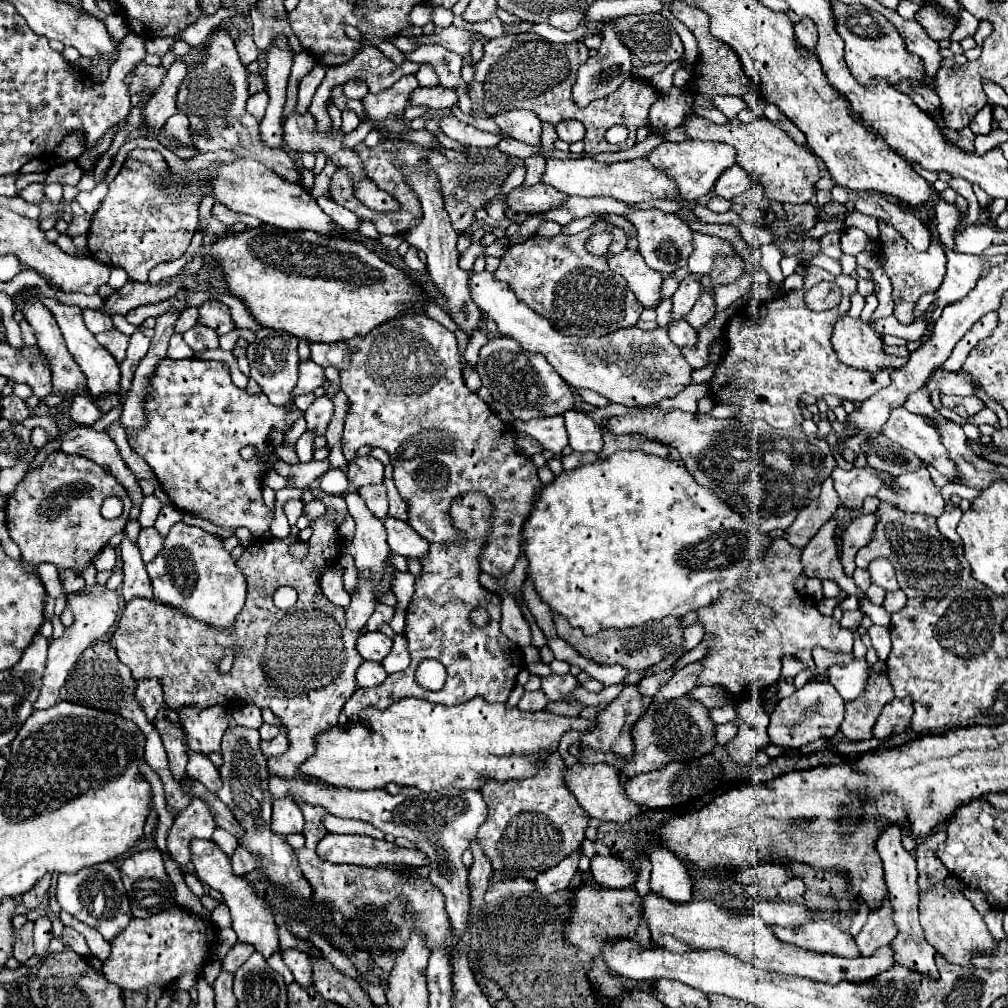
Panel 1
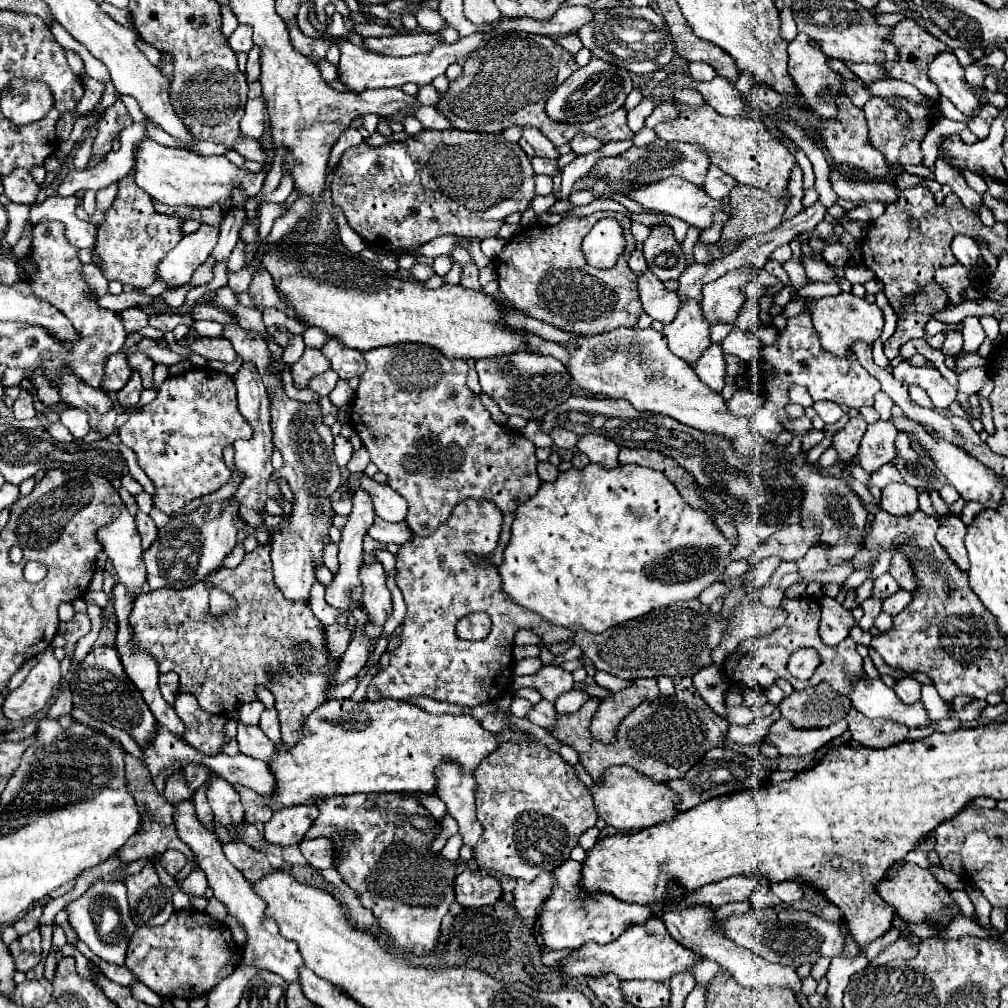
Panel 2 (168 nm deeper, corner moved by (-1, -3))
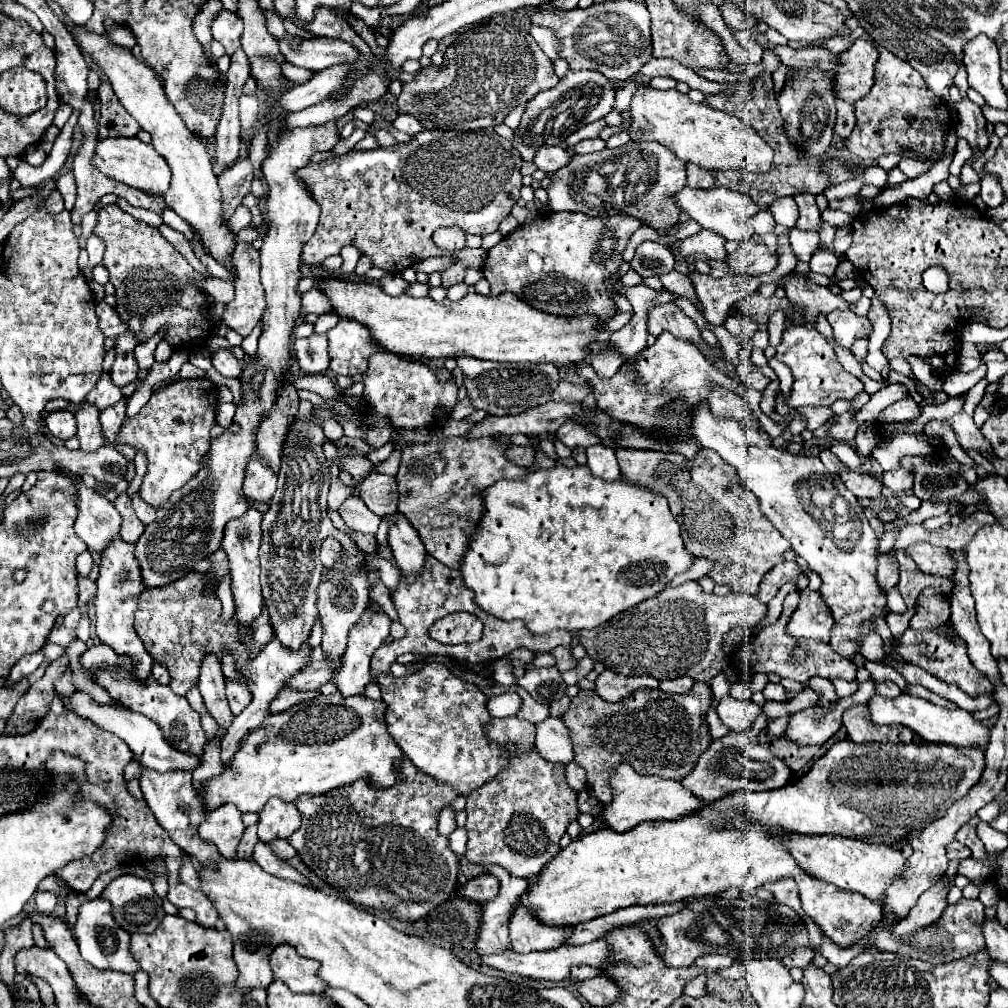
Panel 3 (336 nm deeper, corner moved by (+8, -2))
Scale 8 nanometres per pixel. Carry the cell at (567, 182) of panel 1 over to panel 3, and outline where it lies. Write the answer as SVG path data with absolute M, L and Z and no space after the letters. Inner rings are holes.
M686 186L674 196L674 200L676 200L676 206L686 210L688 216L692 220L696 220L702 228L712 230L712 232L724 236L726 240L738 240L738 242L750 236L750 234L744 234L746 218L750 218L750 216L757 214L761 210L759 205L754 200L750 200L748 196L732 192L732 190L726 190L726 188L694 190L694 188Z

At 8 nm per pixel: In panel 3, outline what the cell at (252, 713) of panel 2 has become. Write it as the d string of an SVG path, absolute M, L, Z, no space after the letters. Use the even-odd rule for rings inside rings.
M226 678L226 698L234 716L238 716L250 704L250 692L246 690L246 686L232 678Z

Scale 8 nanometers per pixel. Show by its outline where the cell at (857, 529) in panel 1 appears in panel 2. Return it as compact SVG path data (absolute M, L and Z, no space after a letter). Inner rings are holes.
M813 545L799 561L799 573L805 577L805 581L843 585L853 573L853 565L827 565L827 545Z

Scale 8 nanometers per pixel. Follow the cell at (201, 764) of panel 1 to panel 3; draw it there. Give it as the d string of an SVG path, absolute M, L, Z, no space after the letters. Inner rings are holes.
M227 804L208 812L208 818L198 828L198 836L214 844L224 858L236 858L244 828L242 812L235 805Z

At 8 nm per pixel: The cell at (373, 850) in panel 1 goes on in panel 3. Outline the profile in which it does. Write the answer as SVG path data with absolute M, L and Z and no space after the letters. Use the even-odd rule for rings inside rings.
M274 840L274 842L270 842L268 846L270 846L270 850L272 850L278 858L282 858L282 860L290 860L290 858L296 856L296 850L294 850L286 840Z

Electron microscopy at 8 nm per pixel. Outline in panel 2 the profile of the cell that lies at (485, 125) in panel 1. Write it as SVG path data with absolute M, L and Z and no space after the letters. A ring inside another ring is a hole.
M432 84L419 87L417 99L421 105L436 106L439 102L438 91Z

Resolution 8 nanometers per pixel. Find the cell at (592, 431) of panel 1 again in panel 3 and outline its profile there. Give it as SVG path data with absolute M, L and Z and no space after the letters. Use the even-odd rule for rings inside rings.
M596 444L596 446L586 448L586 456L588 456L588 468L592 470L594 476L598 476L606 482L622 480L622 472L620 472L620 466L616 462L612 448Z

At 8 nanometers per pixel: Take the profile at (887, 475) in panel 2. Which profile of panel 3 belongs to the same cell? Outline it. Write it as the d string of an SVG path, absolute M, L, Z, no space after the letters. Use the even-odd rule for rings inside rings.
M896 468L892 472L884 472L880 476L882 484L888 486L892 492L906 492L914 486L914 476L910 470L904 470L904 468Z

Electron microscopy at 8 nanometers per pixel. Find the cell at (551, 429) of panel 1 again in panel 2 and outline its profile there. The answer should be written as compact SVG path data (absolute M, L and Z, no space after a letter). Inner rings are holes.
M555 427L549 435L551 435L555 447L559 447L559 449L573 449L577 439L579 439L579 435L575 435L575 433L567 431L567 429L559 429L559 427Z

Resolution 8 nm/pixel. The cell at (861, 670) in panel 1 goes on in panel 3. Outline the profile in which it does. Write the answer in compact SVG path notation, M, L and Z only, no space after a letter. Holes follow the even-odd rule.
M900 694L896 698L884 698L884 696L872 696L870 698L870 718L876 724L904 724L912 728L924 742L934 742L934 744L950 744L958 748L980 748L986 752L988 740L990 740L990 728L986 728L982 722L974 720L970 712L966 710L946 710L942 706L936 706L924 698L914 698L908 694Z

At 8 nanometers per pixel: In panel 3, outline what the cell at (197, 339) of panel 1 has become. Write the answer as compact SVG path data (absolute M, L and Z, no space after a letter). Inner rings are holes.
M232 350L214 352L212 354L212 364L222 376L228 376L228 378L238 378L240 372L242 372L242 368L240 368L236 356L232 354Z

